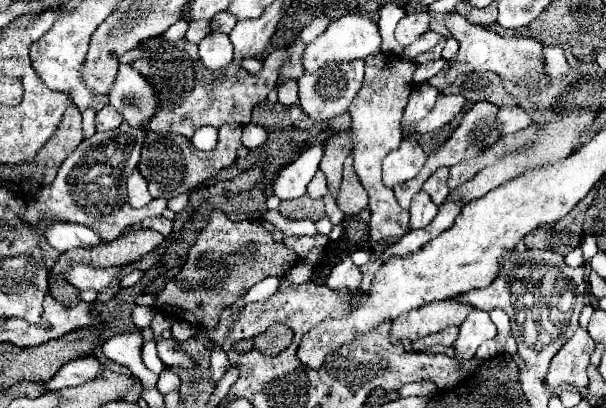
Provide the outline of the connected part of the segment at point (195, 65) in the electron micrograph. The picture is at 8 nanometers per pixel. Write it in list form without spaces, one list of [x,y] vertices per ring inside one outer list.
[[[188,40],[150,42],[144,48],[144,56],[130,62],[134,70],[148,78],[148,82],[160,96],[160,106],[156,108],[154,118],[150,118],[144,128],[148,132],[176,132],[192,138],[194,130],[206,124],[214,128],[220,128],[226,122],[238,122],[242,126],[248,124],[252,108],[266,100],[266,94],[276,86],[280,66],[284,66],[286,56],[288,50],[278,48],[262,60],[262,70],[258,74],[252,76],[250,72],[240,68],[236,76],[224,78],[224,68],[206,68],[198,56],[198,46]]]

